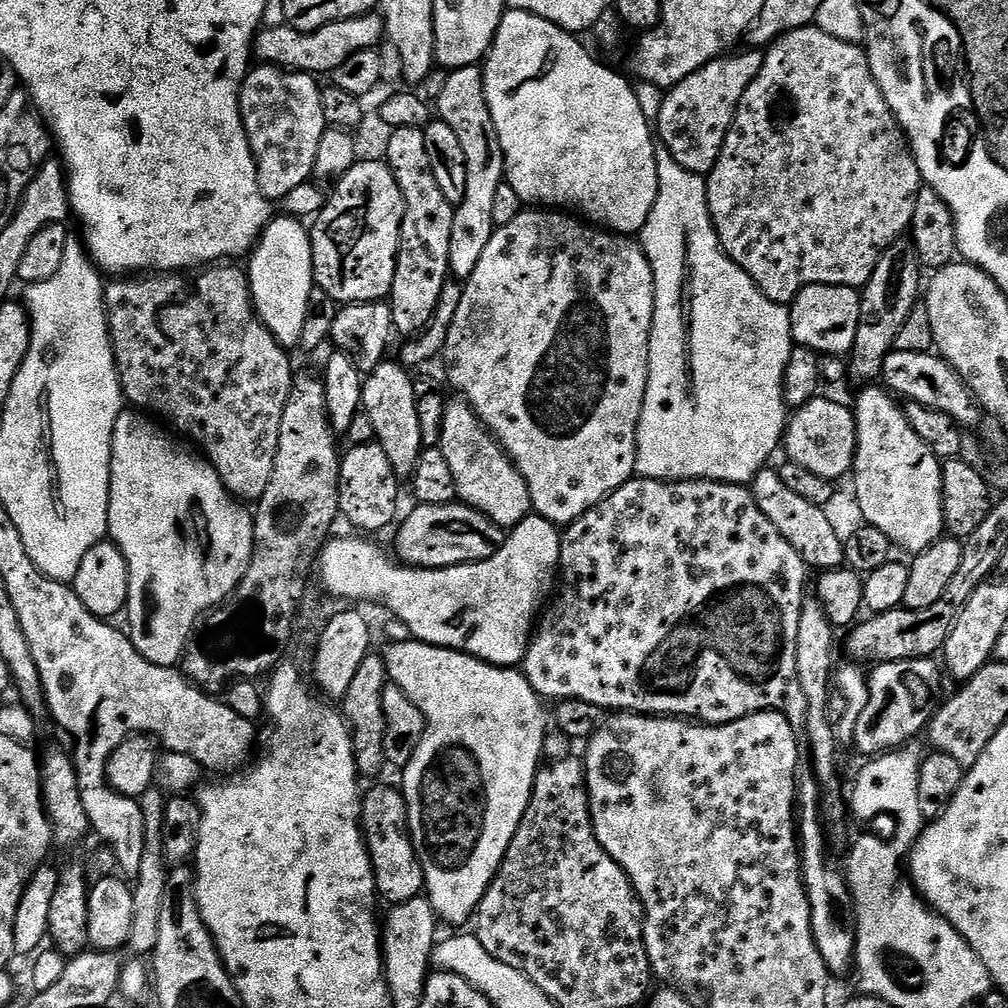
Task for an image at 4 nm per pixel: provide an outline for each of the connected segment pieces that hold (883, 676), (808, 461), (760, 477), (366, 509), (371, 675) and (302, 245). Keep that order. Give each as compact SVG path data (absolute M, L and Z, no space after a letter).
M932 658L877 664L871 671L872 676L870 672L867 677L866 706L862 714L858 714L854 730L854 748L857 748L864 758L875 758L902 748L909 740L917 739L927 729L932 721L932 713L938 707L936 695L940 692L940 672L942 676L941 665Z
M817 398L806 402L806 406L795 409L789 415L784 430L782 452L793 464L804 467L818 478L833 482L847 477L856 457L856 413L851 407L836 400Z
M765 466L751 482L754 502L758 502L758 510L770 518L778 534L798 550L804 563L812 570L839 568L844 564L844 536L832 525L825 509L814 502L805 502L799 494L794 494L782 482L779 471L775 467Z
M357 444L347 450L349 452L345 451L340 461L340 516L364 532L379 534L384 526L397 519L396 507L400 504L401 481L394 474L394 466L390 466L390 458L386 458L386 450L382 450L380 444Z
M370 654L362 658L362 666L358 666L353 680L350 681L350 690L346 690L342 701L342 715L348 721L348 733L352 736L356 771L364 778L376 776L386 768L386 718L382 714L382 690L389 683L383 655Z
M287 214L268 221L256 241L246 264L252 304L260 320L271 330L278 343L292 350L302 338L302 325L306 323L306 306L314 287L312 275L312 237L299 219Z

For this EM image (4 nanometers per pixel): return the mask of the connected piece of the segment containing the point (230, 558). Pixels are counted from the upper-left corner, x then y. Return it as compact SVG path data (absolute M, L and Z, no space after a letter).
M125 410L118 414L118 422L114 422L114 438L112 439L112 457L110 458L110 502L108 503L108 536L111 543L117 544L126 558L126 566L130 570L130 590L128 591L128 606L126 617L128 625L126 631L132 638L132 644L150 662L158 666L176 668L184 659L184 647L192 636L192 629L196 627L196 621L201 619L202 614L213 608L219 608L228 595L242 582L246 570L250 566L252 557L252 543L254 542L254 516L248 512L243 503L235 496L230 495L222 478L214 471L211 464L203 455L195 451L187 452L180 444L175 444L162 429L159 423L153 422L143 411Z

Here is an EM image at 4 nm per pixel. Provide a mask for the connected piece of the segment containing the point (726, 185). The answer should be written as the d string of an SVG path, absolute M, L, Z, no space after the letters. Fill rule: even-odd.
M815 26L795 28L764 52L762 70L758 70L758 78L750 82L746 94L742 94L742 102L726 134L718 162L707 173L706 183L708 212L712 215L712 225L716 227L721 248L760 287L760 292L766 294L766 298L785 306L791 305L803 288L815 284L863 289L870 282L870 274L874 274L874 266L878 266L881 254L911 229L914 202L922 187L912 146L870 70L867 51L860 44L830 38L830 34Z

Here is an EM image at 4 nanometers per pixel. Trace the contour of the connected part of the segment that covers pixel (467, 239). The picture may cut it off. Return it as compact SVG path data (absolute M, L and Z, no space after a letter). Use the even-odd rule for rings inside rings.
M476 66L449 71L446 86L436 99L434 108L439 119L444 120L450 130L454 130L458 142L462 142L462 151L466 153L466 198L455 205L448 271L457 281L467 282L497 229L494 222L494 197L498 195L498 186L506 180L498 130L494 126L494 118L490 118L490 106L486 106L483 71Z

